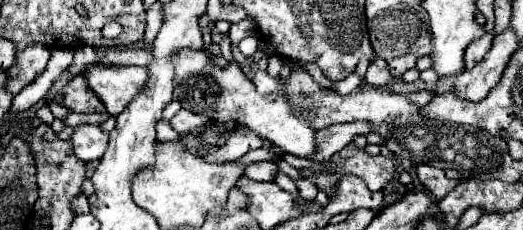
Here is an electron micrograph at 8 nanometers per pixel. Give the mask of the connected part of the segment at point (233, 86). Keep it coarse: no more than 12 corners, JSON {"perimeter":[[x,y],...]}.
{"perimeter":[[175,55],[175,93],[191,113],[235,121],[297,157],[315,131],[283,95],[259,95],[237,63]]}

